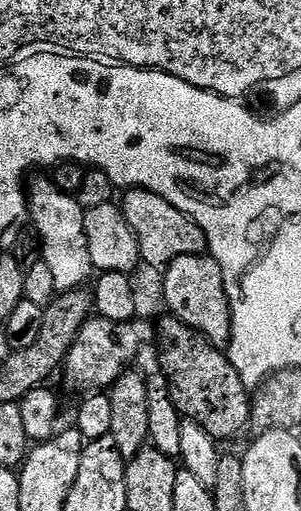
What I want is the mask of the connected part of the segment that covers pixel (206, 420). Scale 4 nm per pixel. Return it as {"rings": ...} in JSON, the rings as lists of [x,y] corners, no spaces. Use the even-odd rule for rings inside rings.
{"rings":[[[163,315],[157,321],[158,345],[157,369],[171,385],[171,401],[180,417],[197,423],[219,443],[250,426],[252,394],[224,350],[209,343],[200,333],[193,331],[193,327],[181,323],[181,319],[170,315]]]}

